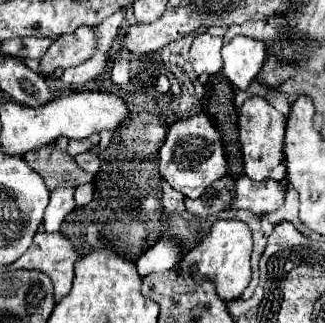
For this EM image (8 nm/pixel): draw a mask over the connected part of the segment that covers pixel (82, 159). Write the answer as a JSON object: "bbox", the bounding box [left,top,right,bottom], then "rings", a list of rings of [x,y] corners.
{"bbox":[74,152,100,176],"rings":[[[92,152],[78,154],[74,160],[76,160],[76,164],[78,164],[82,170],[90,172],[92,176],[96,176],[96,174],[98,174],[98,170],[100,170],[100,158],[98,158],[96,154],[92,154]]]}

